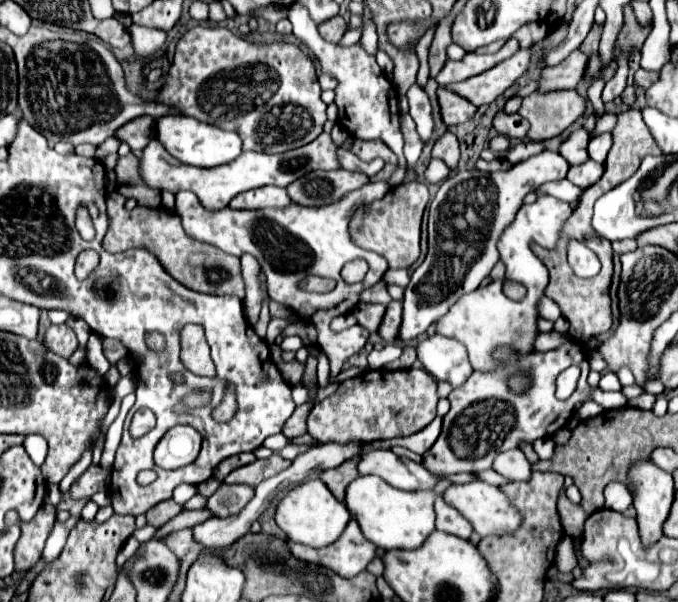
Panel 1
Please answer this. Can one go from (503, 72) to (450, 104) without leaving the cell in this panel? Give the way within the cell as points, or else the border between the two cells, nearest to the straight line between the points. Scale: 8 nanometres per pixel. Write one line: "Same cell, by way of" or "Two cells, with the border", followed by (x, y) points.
Two cells, with the border (447, 87), (448, 89), (457, 92), (457, 94), (463, 95), (463, 98), (468, 98), (469, 102), (472, 102), (475, 106), (478, 107)

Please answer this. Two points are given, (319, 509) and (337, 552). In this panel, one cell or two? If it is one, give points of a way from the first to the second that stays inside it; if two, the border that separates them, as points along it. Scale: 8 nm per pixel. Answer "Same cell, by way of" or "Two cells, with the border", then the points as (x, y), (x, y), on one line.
Two cells, with the border (288, 541), (315, 548), (330, 546), (341, 537), (341, 534), (347, 529), (347, 524), (353, 518)

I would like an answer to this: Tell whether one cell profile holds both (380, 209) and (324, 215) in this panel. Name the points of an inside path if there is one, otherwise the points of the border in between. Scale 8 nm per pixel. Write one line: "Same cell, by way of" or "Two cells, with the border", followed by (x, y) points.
Two cells, with the border (354, 240), (351, 238), (349, 225), (355, 210), (359, 209), (359, 206), (366, 206), (375, 200), (384, 198), (391, 188)

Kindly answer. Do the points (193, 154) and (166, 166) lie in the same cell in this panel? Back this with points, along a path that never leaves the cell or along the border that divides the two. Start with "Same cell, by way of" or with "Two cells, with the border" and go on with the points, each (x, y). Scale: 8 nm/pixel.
Two cells, with the border (158, 140), (163, 143), (163, 146), (166, 146), (167, 152), (172, 154), (172, 157), (177, 158), (183, 164), (190, 164), (201, 168), (218, 167)

